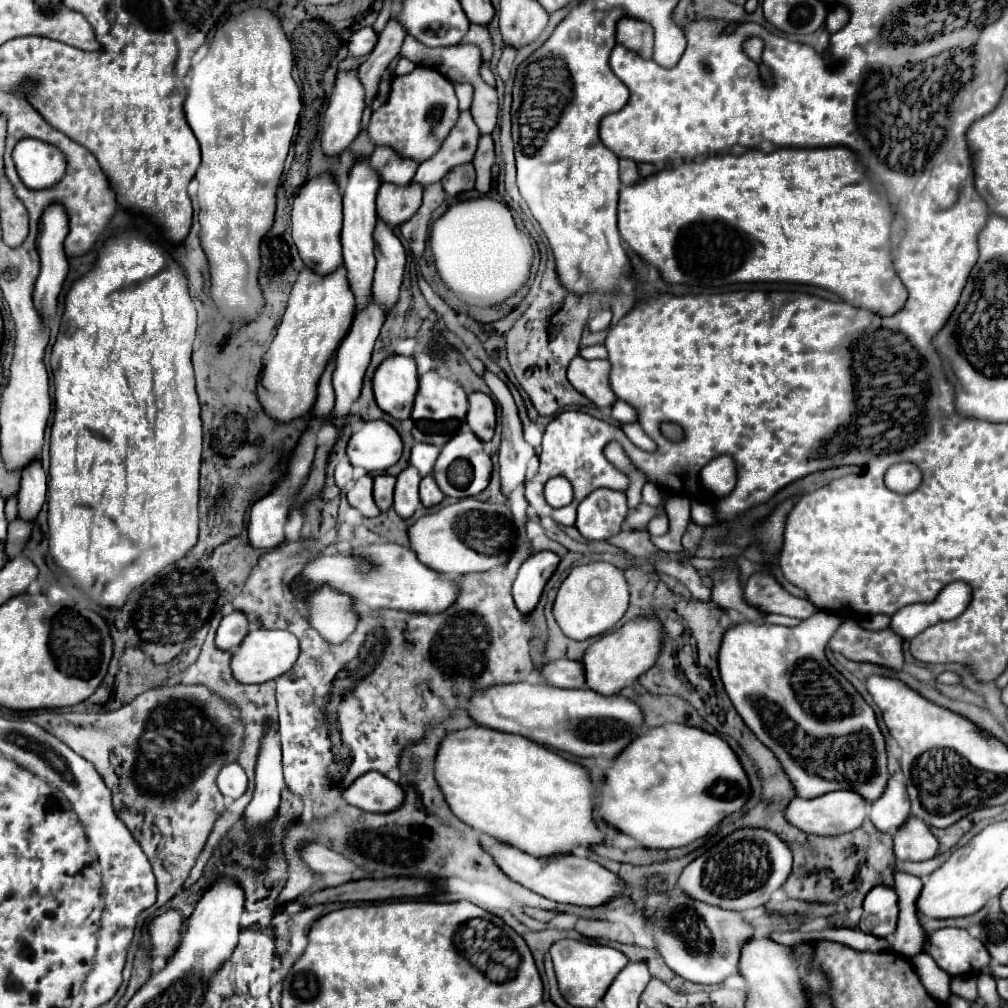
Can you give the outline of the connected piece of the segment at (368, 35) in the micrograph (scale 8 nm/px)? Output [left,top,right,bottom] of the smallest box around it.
[349,27,377,57]

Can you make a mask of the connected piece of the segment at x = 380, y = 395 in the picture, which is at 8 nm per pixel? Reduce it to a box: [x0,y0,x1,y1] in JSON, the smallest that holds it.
[373,357,419,421]

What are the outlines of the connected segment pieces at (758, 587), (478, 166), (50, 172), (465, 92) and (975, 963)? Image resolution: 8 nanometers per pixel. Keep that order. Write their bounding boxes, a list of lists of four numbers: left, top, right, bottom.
[[743,573,817,619],[475,135,495,193],[13,139,67,191],[451,81,473,111],[925,929,991,975]]

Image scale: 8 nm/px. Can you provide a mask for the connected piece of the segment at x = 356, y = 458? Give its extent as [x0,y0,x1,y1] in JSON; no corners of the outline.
[347,421,403,473]

